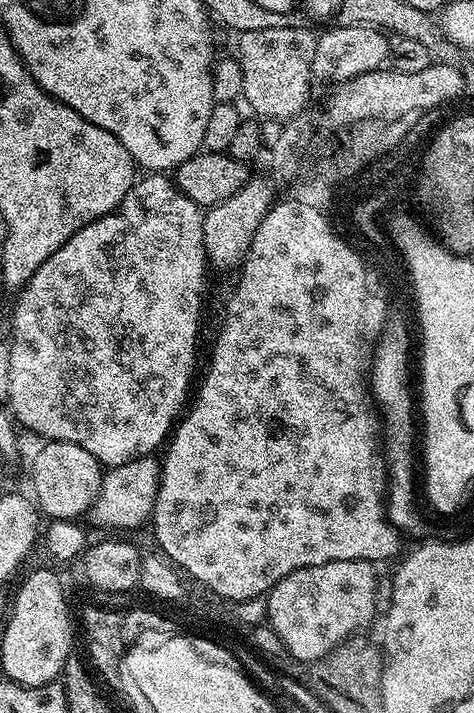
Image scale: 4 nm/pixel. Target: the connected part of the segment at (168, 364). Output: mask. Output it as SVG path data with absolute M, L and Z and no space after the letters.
M144 174L132 185L132 189L126 194L126 198L122 198L117 211L108 212L105 216L99 216L94 222L82 226L82 230L78 230L73 234L61 248L54 250L54 254L50 254L50 258L46 258L46 262L42 262L42 266L38 266L36 273L28 279L28 283L19 291L18 296L20 298L16 302L16 309L12 312L13 344L12 349L8 352L8 398L6 398L6 404L10 409L11 415L14 417L15 423L21 429L23 427L29 428L30 431L37 432L38 435L42 436L41 438L45 441L61 440L62 442L70 442L77 446L82 446L83 449L88 450L97 459L98 463L108 468L122 466L126 462L137 460L139 456L151 456L157 451L155 448L160 443L161 447L169 439L170 433L173 431L174 425L177 423L178 417L181 415L182 409L185 407L186 401L190 396L190 388L188 392L188 378L192 374L192 366L196 354L196 335L200 332L200 299L204 296L204 271L209 271L210 268L208 255L204 249L204 239L202 238L203 225L204 212L202 209L194 202L190 202L190 198L186 198L186 194L178 191L175 183L167 175Z

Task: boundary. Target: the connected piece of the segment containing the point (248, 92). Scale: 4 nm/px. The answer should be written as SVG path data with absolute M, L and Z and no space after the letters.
M306 27L239 33L236 56L240 59L240 88L245 102L257 112L257 117L287 122L307 109L304 107L314 87L311 62L318 37L312 31L311 27Z

